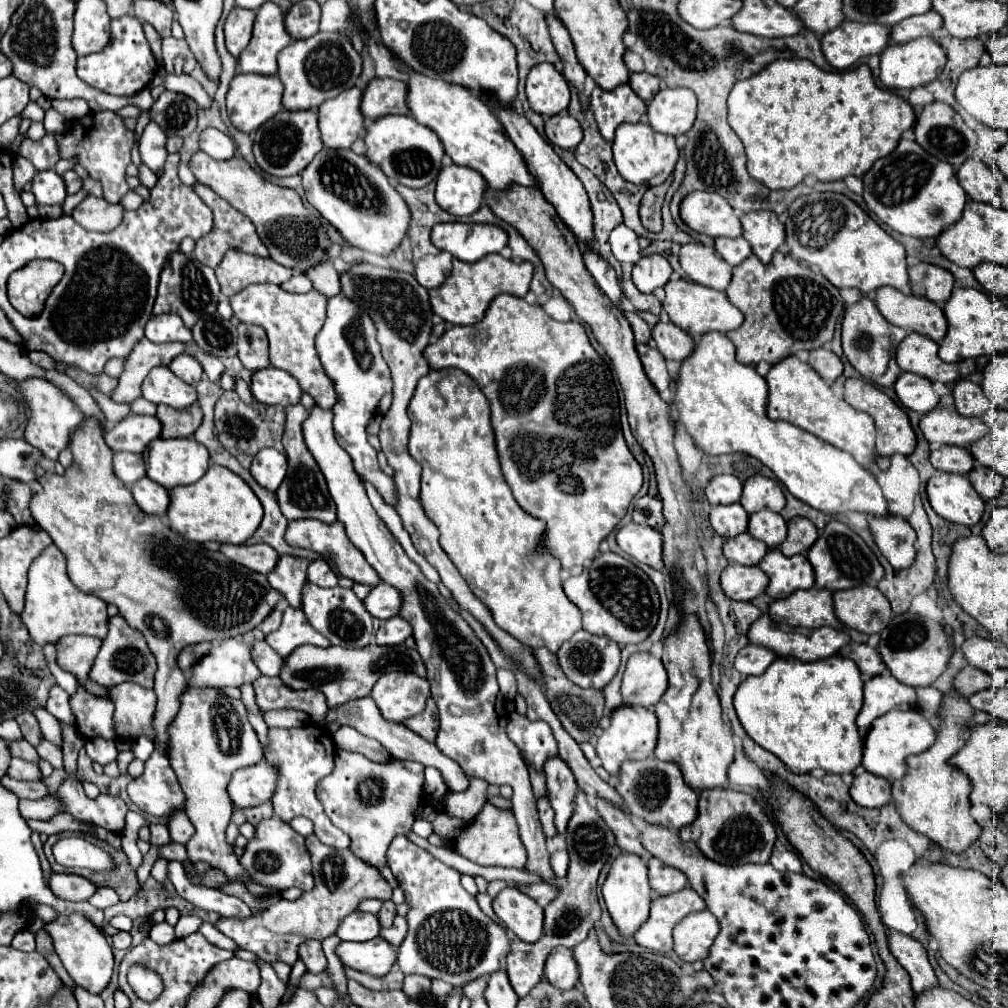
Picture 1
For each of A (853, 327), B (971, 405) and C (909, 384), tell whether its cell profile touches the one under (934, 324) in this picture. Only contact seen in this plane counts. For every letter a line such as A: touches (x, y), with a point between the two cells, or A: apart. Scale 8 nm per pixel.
A: touches (886, 318)
B: apart
C: apart

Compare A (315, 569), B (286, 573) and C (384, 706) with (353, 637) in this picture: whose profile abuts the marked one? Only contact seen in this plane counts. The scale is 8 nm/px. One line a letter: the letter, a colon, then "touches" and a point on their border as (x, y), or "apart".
A: touches (321, 586)
B: touches (301, 593)
C: apart

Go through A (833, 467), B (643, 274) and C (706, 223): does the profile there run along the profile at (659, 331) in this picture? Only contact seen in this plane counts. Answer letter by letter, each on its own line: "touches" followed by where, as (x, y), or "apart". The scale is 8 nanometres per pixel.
A: touches (689, 354)
B: apart
C: apart

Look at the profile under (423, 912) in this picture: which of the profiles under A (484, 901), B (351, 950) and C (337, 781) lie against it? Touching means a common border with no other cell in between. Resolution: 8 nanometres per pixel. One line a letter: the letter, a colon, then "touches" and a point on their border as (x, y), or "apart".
A: touches (486, 914)
B: touches (396, 957)
C: touches (386, 859)

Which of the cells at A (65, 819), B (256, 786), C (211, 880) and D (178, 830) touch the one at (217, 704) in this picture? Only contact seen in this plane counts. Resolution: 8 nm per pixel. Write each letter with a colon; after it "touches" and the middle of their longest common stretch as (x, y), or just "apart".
A: apart
B: touches (232, 775)
C: touches (222, 872)
D: touches (191, 823)

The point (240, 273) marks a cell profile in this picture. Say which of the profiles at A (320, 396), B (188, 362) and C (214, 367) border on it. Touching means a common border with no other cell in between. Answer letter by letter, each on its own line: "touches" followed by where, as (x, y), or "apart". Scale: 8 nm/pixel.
A: touches (253, 284)
B: apart
C: apart

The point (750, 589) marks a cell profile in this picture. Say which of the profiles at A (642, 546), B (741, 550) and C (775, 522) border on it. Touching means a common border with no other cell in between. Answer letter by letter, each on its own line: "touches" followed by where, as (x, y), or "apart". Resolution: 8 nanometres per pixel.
A: apart
B: touches (742, 564)
C: apart

